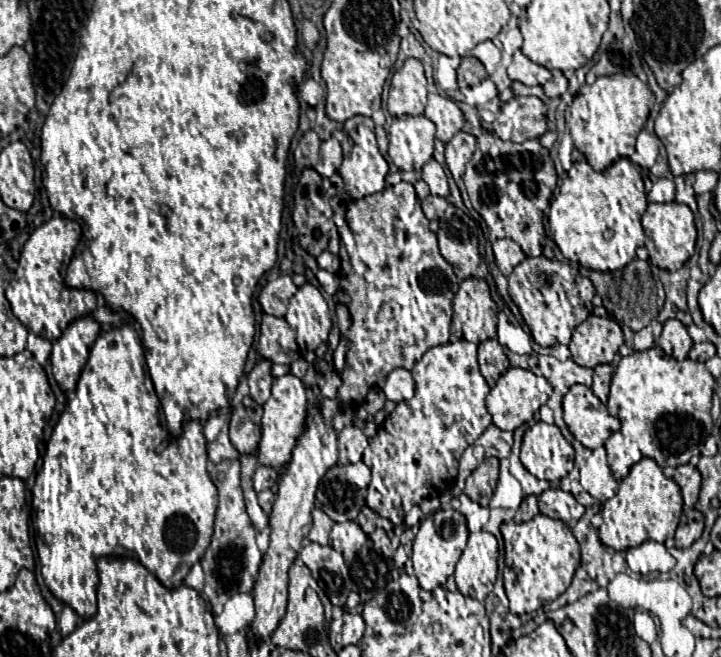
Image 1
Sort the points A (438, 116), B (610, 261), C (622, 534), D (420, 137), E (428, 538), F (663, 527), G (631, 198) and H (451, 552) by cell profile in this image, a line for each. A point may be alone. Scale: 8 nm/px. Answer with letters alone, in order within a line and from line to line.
A
B G
C F
D
E H

